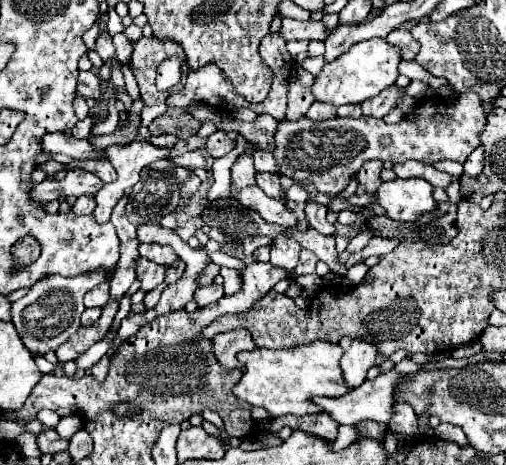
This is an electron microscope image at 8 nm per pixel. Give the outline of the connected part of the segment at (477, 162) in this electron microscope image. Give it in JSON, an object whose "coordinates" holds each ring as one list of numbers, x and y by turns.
{"coordinates":[[477,146,469,156,467,156,467,160,465,160,465,174,469,174,469,176,479,176,481,174,481,170,483,170,483,146]]}

